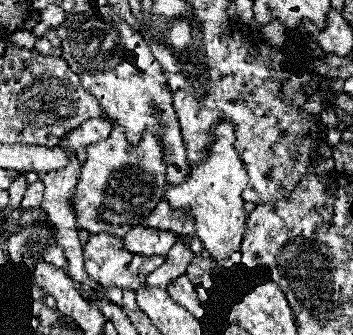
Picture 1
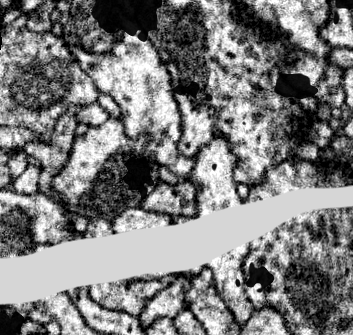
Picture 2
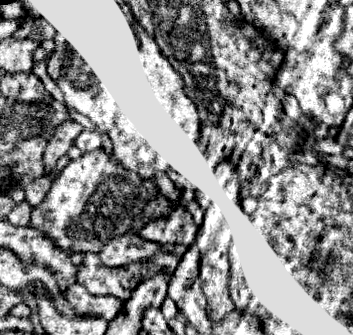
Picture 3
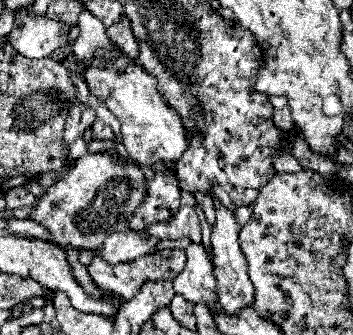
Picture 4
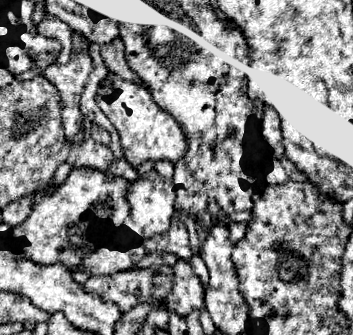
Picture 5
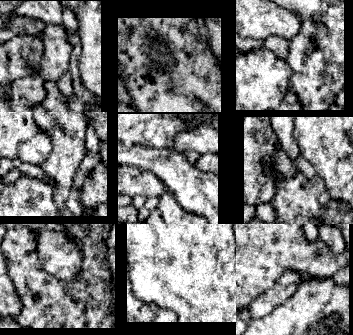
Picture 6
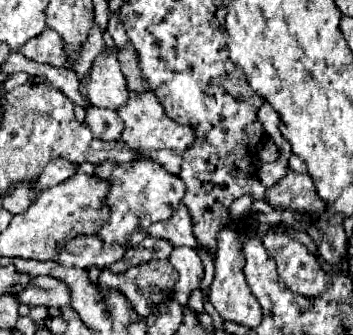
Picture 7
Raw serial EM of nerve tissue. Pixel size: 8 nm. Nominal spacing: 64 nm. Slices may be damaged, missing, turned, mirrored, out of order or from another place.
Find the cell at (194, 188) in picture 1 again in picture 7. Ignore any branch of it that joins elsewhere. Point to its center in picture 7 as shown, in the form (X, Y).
(229, 293)

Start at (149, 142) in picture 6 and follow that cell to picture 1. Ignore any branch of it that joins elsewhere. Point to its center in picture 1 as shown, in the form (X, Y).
(120, 185)

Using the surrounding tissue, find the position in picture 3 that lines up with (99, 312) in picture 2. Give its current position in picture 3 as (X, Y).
(87, 297)

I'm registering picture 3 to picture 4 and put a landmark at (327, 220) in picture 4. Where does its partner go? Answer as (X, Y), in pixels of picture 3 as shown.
(342, 207)

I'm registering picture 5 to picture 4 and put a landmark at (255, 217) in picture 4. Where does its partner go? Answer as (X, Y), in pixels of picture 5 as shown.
(249, 228)

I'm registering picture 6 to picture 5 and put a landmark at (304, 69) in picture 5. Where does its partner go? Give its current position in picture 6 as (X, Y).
(186, 293)

